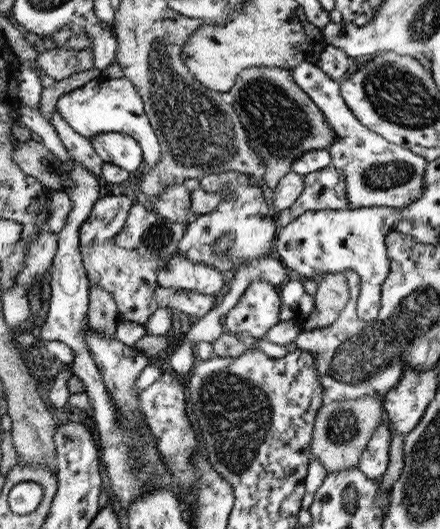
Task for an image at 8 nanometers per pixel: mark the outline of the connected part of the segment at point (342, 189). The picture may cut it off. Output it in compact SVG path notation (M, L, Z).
M334 166L314 171L304 176L304 190L297 201L287 209L275 222L278 226L297 219L306 211L347 210L346 179Z

